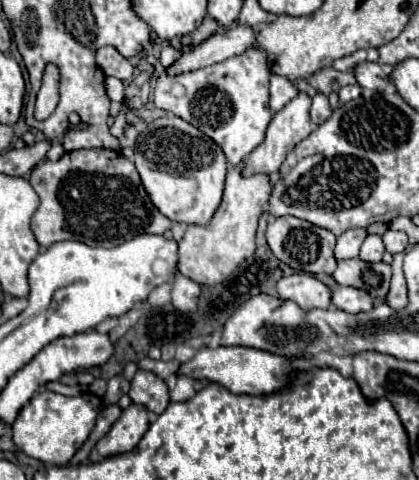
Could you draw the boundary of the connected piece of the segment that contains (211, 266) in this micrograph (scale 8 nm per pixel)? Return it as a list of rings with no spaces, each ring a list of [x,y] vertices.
[[[241,164],[231,168],[227,172],[221,206],[217,208],[209,224],[187,226],[185,236],[179,242],[177,272],[201,286],[215,286],[229,278],[233,270],[255,252],[257,220],[263,212],[263,206],[269,202],[271,190],[273,188],[269,184],[269,176],[255,174],[249,178],[241,178]]]

